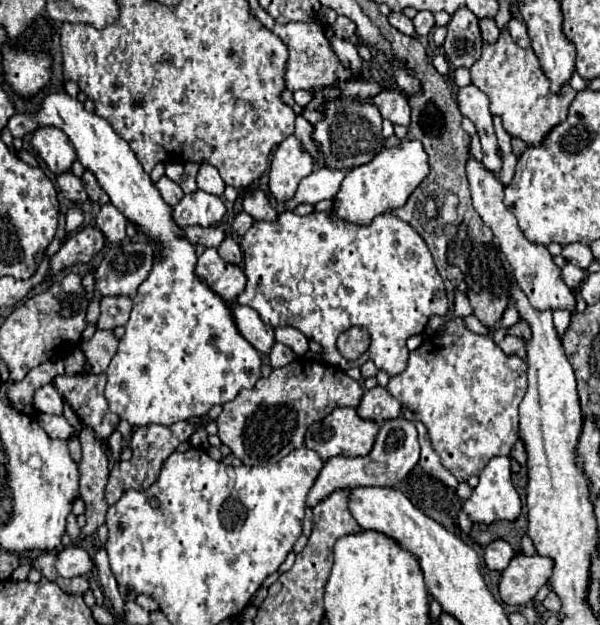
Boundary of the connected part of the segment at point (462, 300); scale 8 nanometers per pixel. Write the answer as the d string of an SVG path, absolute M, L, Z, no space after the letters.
M454 290L454 314L456 316L470 316L472 314L472 306L468 302L468 296L460 290Z

